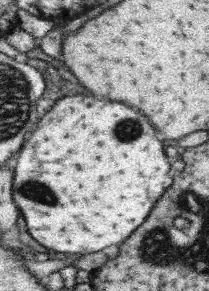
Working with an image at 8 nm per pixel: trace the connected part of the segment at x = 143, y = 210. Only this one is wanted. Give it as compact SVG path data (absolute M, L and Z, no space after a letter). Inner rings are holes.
M78 94L78 96L70 96L70 98L64 98L60 100L54 110L42 120L40 128L36 130L34 134L34 146L38 148L32 148L32 138L28 140L28 144L24 146L24 152L20 156L20 164L18 164L18 170L16 170L16 202L20 204L22 212L24 212L24 218L28 220L30 224L30 230L32 230L32 236L38 238L38 242L42 242L44 246L48 248L54 248L58 252L64 252L62 256L67 256L66 252L74 252L74 254L92 254L92 252L100 252L100 250L106 250L110 246L116 246L116 244L122 244L124 240L128 240L146 220L148 216L152 214L152 210L156 208L158 200L166 194L175 183L175 175L172 175L172 163L168 154L166 154L166 148L164 148L164 142L158 138L158 130L156 126L148 120L146 114L142 114L140 110L128 106L128 104L120 104L120 102L112 102L112 100L100 100L96 96L84 96L84 94Z

